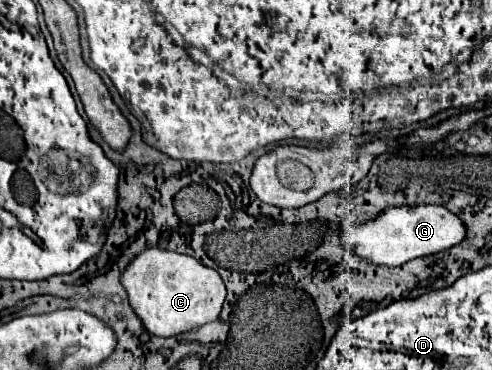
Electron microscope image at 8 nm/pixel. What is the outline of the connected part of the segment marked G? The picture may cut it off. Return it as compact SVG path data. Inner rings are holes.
M418 204L418 206L390 206L384 208L376 218L362 224L352 224L342 220L340 240L346 252L356 254L358 258L374 264L396 268L408 260L436 254L454 244L460 244L466 236L466 226L458 216L448 212L442 204Z

